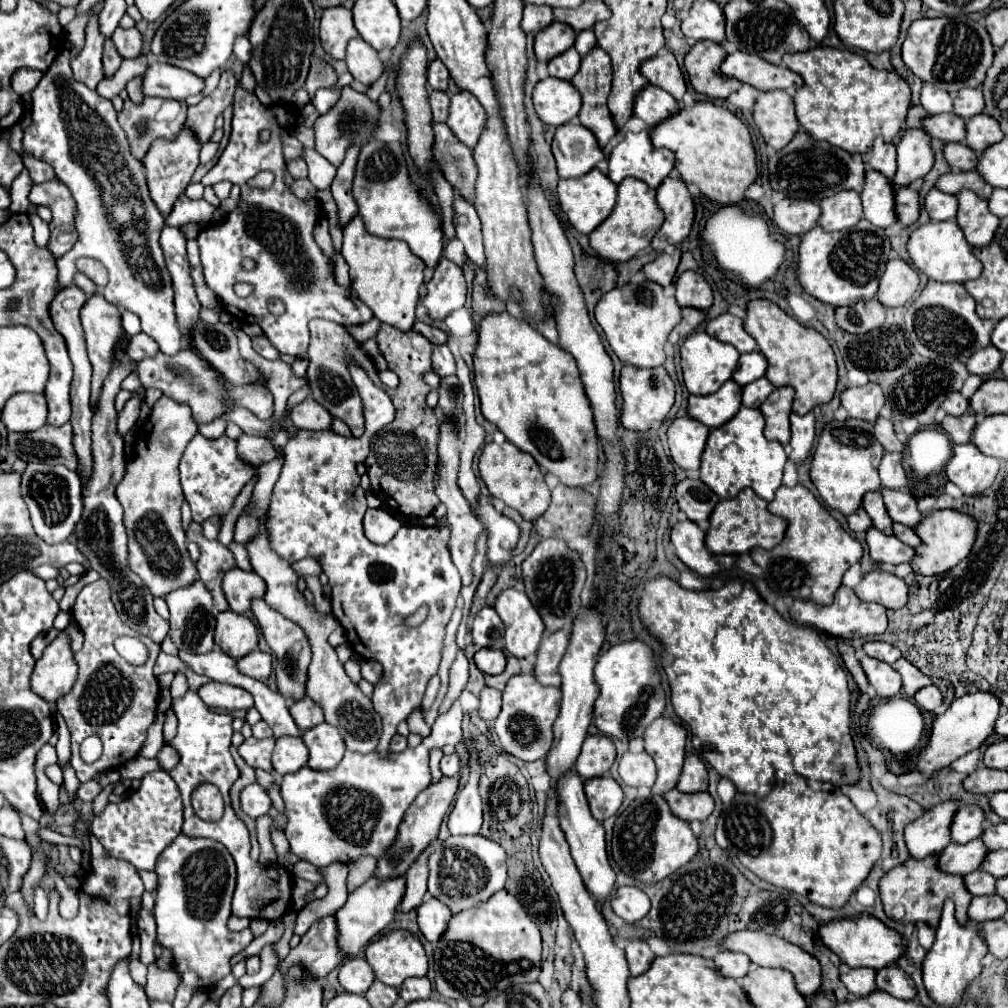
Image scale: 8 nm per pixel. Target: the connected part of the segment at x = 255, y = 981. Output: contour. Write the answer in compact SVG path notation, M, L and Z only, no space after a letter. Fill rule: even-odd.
M267 944L267 946L261 950L259 958L261 958L261 970L259 970L257 974L253 974L253 976L243 976L243 978L239 980L239 984L241 984L243 988L261 986L261 984L265 984L265 982L273 976L273 970L275 970L275 960L277 960L277 958L275 958L275 954L273 954L271 944Z

